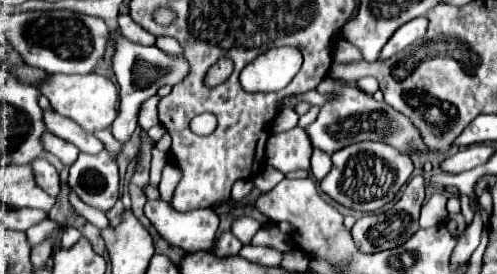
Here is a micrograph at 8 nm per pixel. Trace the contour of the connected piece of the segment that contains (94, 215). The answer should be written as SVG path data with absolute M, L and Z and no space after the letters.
M74 191L70 192L69 195L69 201L74 210L84 217L87 221L95 225L96 227L103 229L110 226L109 221L102 211L90 207L89 205L86 205L84 202L82 202L79 197L74 193Z

